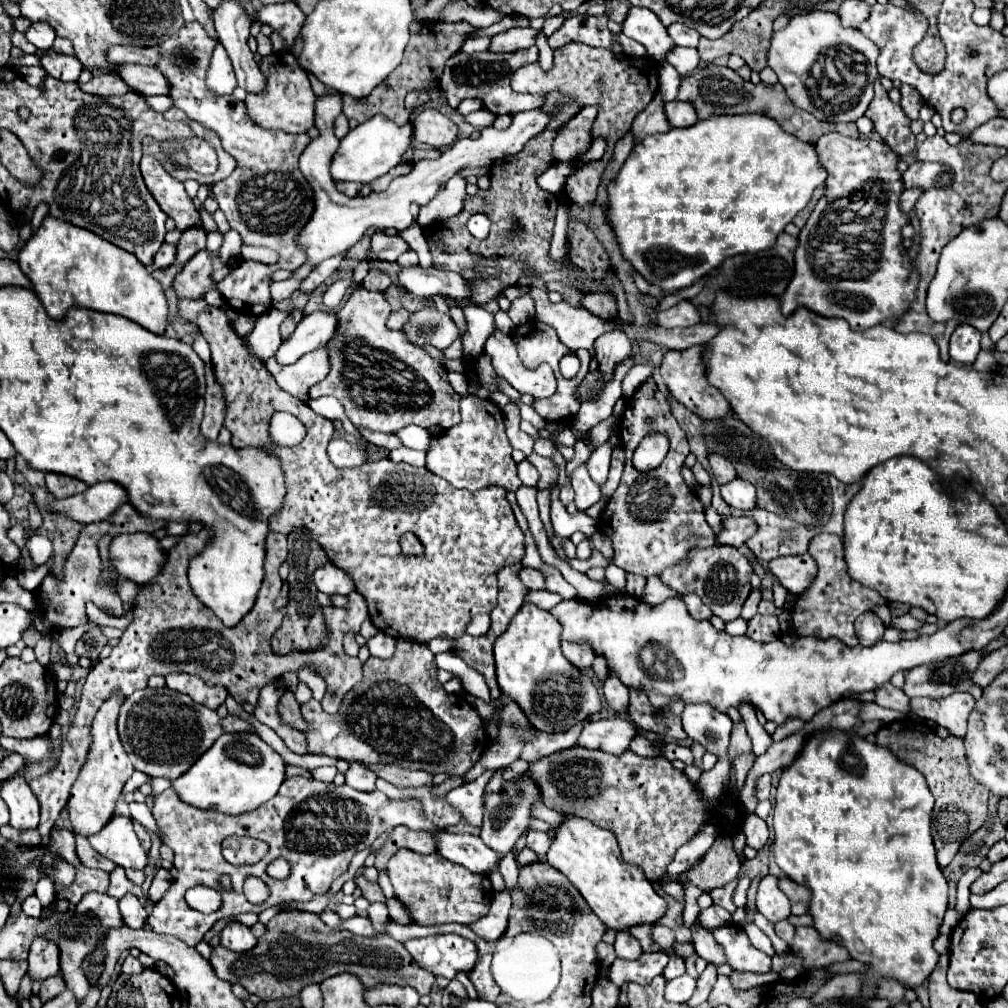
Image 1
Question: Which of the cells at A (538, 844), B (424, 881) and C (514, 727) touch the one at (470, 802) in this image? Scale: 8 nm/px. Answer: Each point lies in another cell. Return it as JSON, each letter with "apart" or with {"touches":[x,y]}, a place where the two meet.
{"A":"apart","B":"apart","C":{"touches":[480,774]}}

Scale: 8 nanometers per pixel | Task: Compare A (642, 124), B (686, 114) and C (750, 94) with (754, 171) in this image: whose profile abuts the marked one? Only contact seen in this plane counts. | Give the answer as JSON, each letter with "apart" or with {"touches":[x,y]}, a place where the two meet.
{"A":{"touches":[653,132]},"B":{"touches":[684,127]},"C":{"touches":[762,115]}}

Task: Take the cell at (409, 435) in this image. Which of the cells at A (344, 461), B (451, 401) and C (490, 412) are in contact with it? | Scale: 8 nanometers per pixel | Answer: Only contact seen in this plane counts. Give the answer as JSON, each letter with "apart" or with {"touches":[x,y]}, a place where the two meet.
{"A":"apart","B":{"touches":[409,425]},"C":{"touches":[429,444]}}

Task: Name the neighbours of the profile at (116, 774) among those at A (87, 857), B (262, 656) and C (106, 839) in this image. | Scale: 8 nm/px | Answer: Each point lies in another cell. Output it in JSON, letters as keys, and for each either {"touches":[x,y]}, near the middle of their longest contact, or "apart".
{"A":{"touches":[81,835]},"B":{"touches":[91,742]},"C":{"touches":[102,828]}}

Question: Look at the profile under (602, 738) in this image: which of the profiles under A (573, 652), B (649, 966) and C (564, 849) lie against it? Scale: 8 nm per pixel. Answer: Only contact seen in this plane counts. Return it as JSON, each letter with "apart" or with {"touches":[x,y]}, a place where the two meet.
{"A":"apart","B":"apart","C":"apart"}

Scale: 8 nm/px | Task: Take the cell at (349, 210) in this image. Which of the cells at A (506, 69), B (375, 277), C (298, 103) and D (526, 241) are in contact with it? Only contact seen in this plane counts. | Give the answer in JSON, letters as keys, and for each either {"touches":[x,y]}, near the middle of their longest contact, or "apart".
{"A":{"touches":[526,109]},"B":"apart","C":{"touches":[314,111]},"D":{"touches":[520,150]}}

